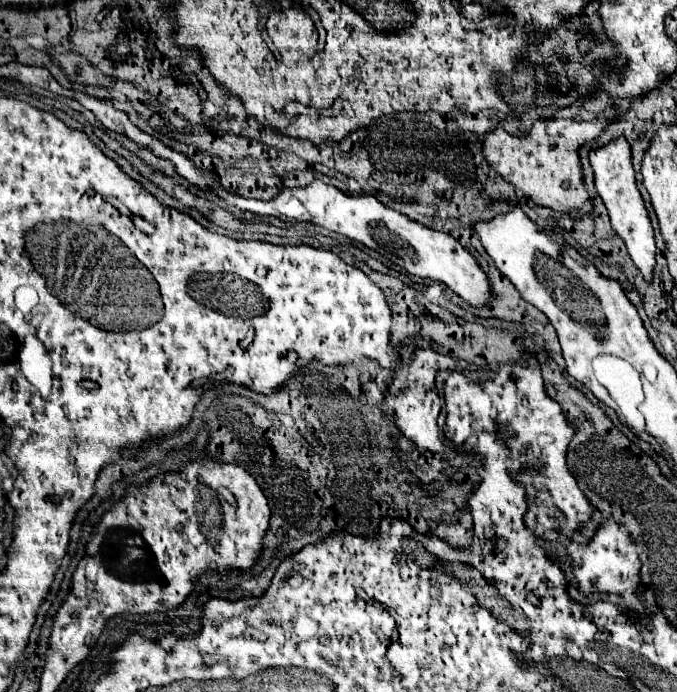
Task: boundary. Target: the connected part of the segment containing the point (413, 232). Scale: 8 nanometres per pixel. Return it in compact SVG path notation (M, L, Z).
M104 123L104 127L112 127L112 131L124 131L132 141L136 143L148 143L148 147L164 157L170 159L176 165L176 171L180 177L188 179L192 185L200 185L200 187L214 187L216 193L228 201L228 205L236 205L242 211L252 211L252 213L260 213L260 215L276 215L284 221L312 221L314 225L326 227L330 231L342 233L346 237L350 237L352 241L358 241L374 251L378 251L380 255L384 255L386 259L390 259L392 263L404 267L408 273L416 275L416 277L428 277L428 279L438 279L444 285L448 285L454 293L458 293L464 301L468 301L472 307L482 307L488 299L490 299L490 287L488 287L488 279L484 275L484 271L478 267L476 259L450 235L430 229L394 209L390 209L388 205L380 203L374 195L346 195L340 189L336 189L334 185L326 185L322 181L312 181L306 187L282 187L280 193L274 199L262 201L262 199L246 199L240 197L236 193L226 191L206 169L198 169L188 155L174 151L170 147L166 147L162 141L158 141L154 135L144 133L142 129L138 129L134 123Z

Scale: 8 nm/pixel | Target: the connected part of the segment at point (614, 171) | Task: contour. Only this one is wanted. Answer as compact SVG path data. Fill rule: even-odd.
M618 137L614 141L610 141L604 147L592 149L588 153L592 171L594 171L594 185L596 191L600 195L600 199L604 201L612 227L614 231L620 235L620 239L626 243L628 253L634 261L634 265L642 271L644 279L650 281L652 277L652 269L656 265L654 261L654 253L656 253L656 243L654 243L654 229L652 223L648 219L648 211L644 207L644 201L640 197L640 191L636 187L636 179L634 179L634 169L630 163L630 143L624 137Z

